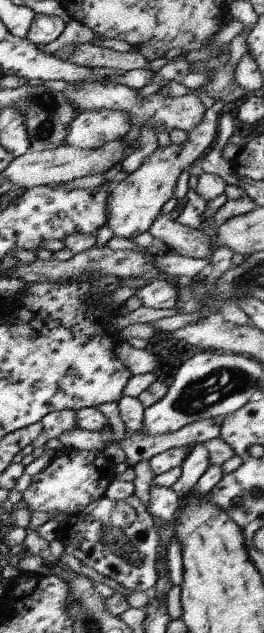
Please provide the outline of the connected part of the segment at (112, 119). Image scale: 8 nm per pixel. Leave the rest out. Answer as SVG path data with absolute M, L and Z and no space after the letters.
M84 110L69 123L62 144L82 149L99 145L125 135L131 125L129 115L120 110Z

